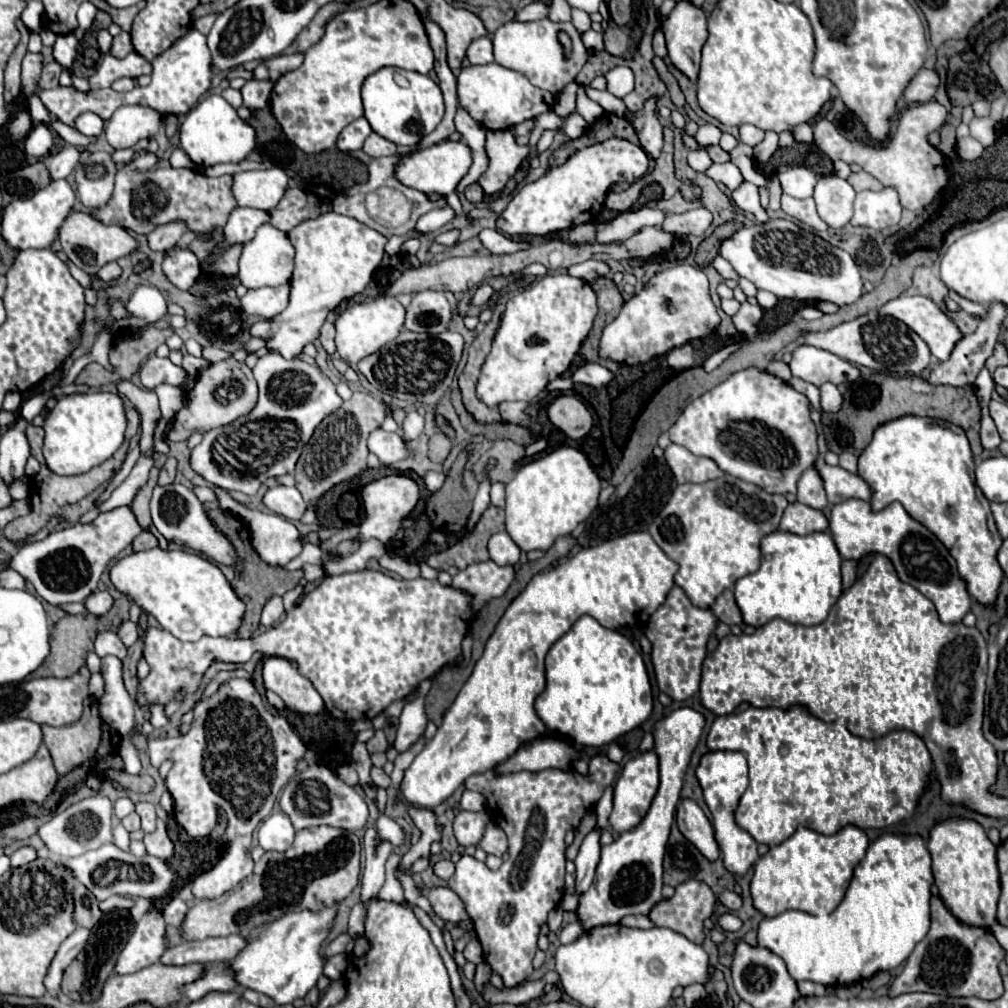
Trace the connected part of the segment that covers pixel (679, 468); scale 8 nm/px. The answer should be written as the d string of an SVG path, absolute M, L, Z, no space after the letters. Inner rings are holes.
M671 443L665 449L665 459L677 479L677 483L705 483L711 479L719 479L723 471L713 459L697 457L681 445Z

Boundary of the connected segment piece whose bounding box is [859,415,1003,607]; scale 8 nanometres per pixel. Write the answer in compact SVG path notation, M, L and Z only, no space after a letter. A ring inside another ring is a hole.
M931 417L893 419L875 431L873 441L861 453L859 475L873 491L873 511L899 501L949 549L971 599L983 607L995 605L1003 581L1003 569L997 563L1001 537L989 501L975 483L973 455L961 427Z

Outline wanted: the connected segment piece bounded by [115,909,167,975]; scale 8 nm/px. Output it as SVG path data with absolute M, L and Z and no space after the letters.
M151 909L137 923L129 943L121 951L115 971L119 975L129 975L141 971L153 963L159 963L159 957L167 949L167 933L163 915L157 909Z

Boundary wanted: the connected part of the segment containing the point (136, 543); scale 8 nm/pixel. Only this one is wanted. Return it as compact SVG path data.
M147 529L147 531L143 531L141 535L137 535L135 539L133 539L133 551L141 551L141 549L151 549L151 547L157 547L159 543L157 543L157 537Z

